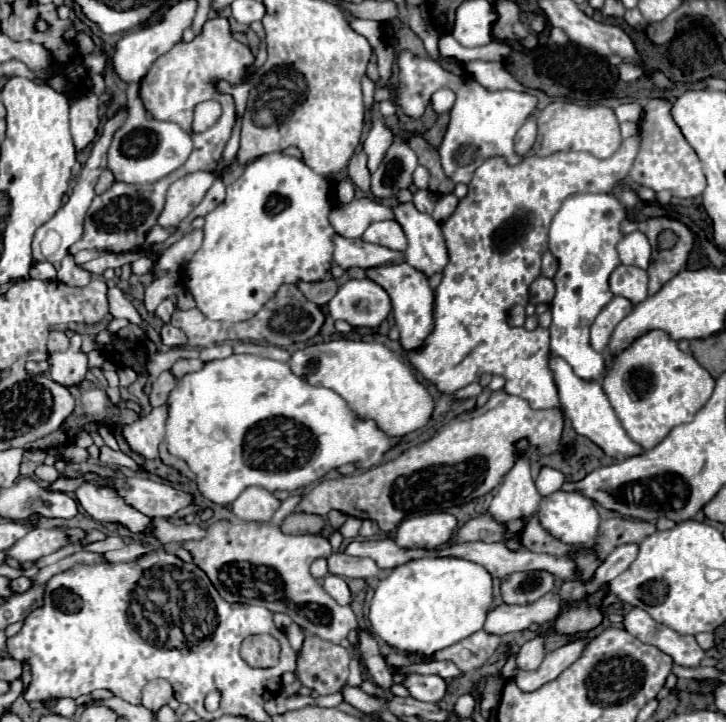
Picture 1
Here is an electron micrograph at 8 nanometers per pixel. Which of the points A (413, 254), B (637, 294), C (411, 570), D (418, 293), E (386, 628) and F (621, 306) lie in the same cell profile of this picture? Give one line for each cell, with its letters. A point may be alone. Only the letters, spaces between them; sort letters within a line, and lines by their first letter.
A
B
C E
D
F

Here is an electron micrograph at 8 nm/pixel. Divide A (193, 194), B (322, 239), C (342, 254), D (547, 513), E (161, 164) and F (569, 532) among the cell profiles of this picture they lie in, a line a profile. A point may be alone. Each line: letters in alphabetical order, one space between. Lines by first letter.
A
B
C
D F
E

